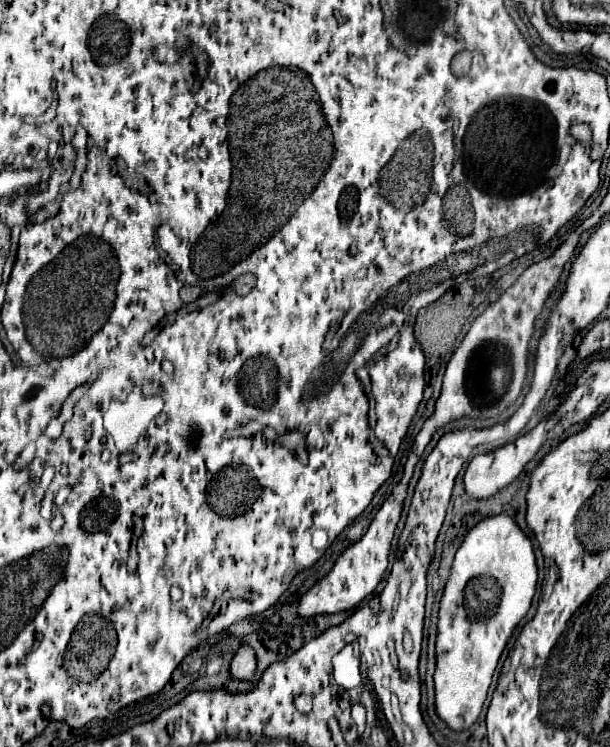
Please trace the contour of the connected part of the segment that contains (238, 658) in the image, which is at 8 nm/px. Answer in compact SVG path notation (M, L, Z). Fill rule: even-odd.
M242 645L230 661L230 677L238 681L250 681L256 673L258 659L250 645Z

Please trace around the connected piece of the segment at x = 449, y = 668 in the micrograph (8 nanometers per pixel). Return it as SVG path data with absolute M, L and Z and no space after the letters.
M500 513L478 521L456 551L450 579L440 599L436 637L436 713L452 731L466 731L478 719L492 673L536 593L536 561L528 535Z

